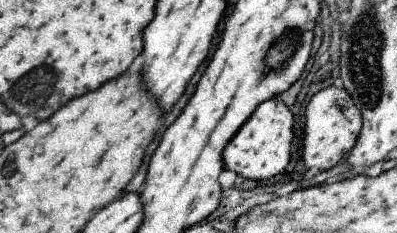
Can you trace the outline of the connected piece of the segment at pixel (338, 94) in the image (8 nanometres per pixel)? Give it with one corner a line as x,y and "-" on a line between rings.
326,87
318,89
316,95
306,105
304,111
304,139
302,139
302,163
306,169
314,167
326,171
334,167
348,151
354,149
354,141
358,131
362,131
362,113
354,105
350,93
346,89

